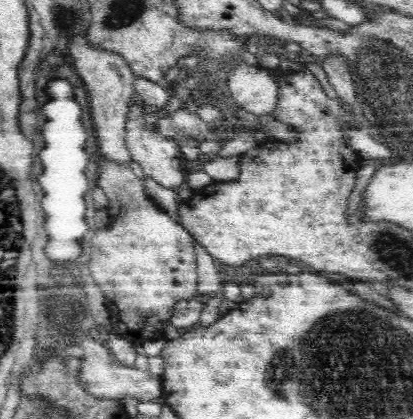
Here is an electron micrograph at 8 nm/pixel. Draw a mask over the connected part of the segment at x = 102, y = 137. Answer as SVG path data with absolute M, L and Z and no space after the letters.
M85 33L73 37L71 45L69 45L69 53L71 53L71 59L73 59L77 74L79 74L87 88L91 119L93 125L95 125L95 131L97 131L96 141L99 154L105 160L129 166L132 156L125 139L128 107L133 97L135 97L133 71L131 71L121 54L91 46L84 39Z

